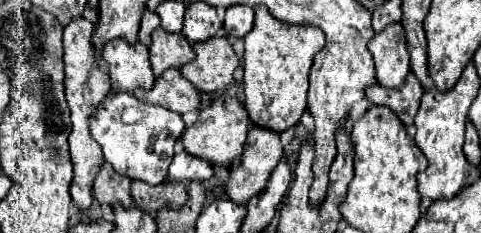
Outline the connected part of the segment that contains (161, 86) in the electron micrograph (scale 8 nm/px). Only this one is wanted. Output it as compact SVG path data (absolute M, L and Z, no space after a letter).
M167 69L157 77L153 91L135 91L133 95L147 105L163 105L181 115L189 111L199 113L201 109L199 91L179 73L179 69Z

